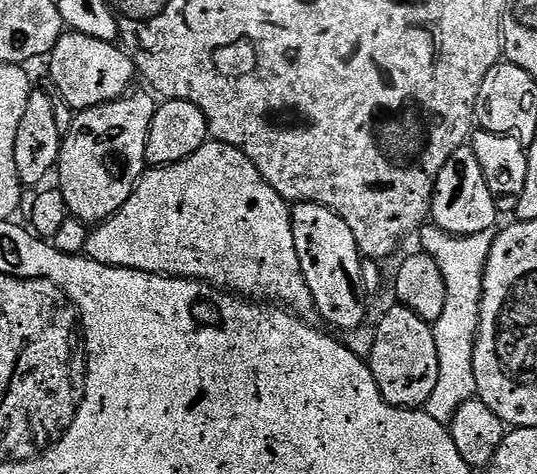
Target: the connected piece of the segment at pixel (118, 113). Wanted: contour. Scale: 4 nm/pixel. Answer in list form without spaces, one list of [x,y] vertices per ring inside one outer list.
[[[127,92],[111,102],[102,102],[99,106],[77,111],[73,115],[71,127],[63,137],[62,150],[58,153],[56,186],[64,196],[67,211],[83,224],[101,224],[113,216],[126,203],[128,196],[132,196],[136,184],[147,169],[146,141],[156,109],[156,98],[150,92],[134,93]]]

